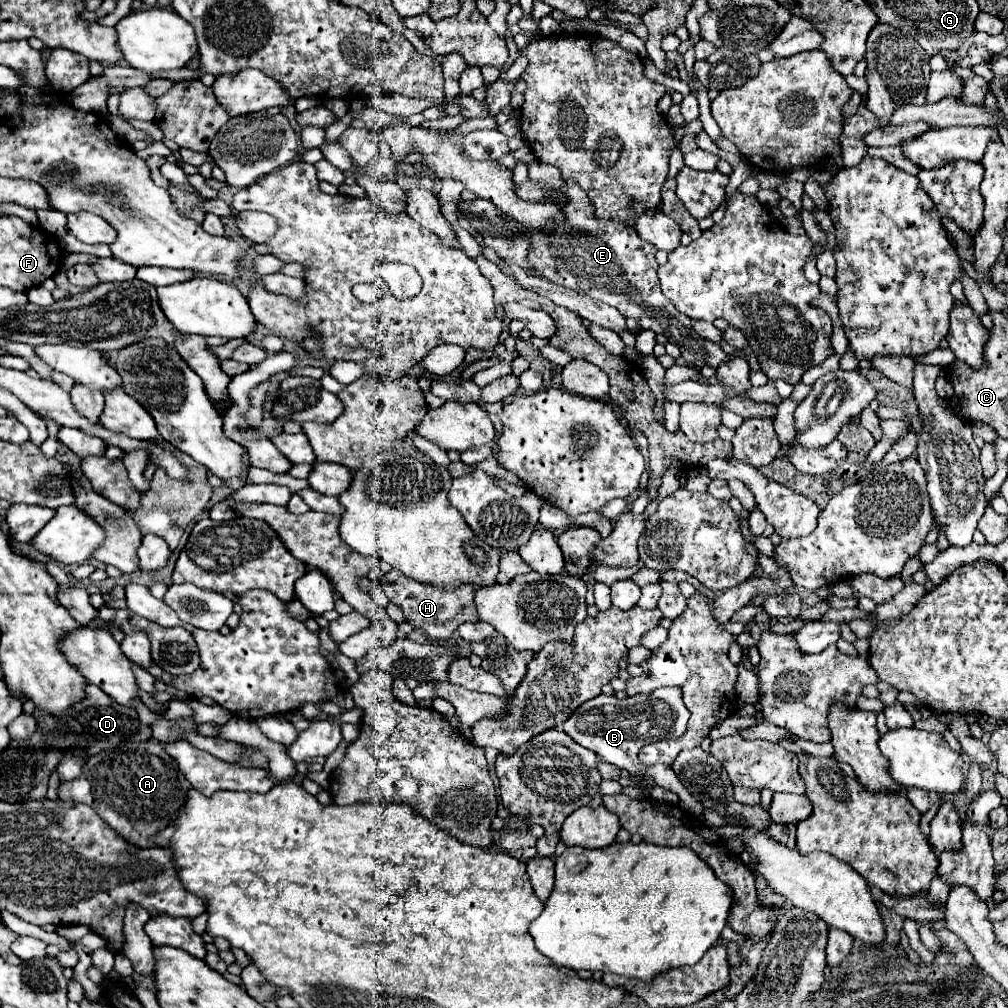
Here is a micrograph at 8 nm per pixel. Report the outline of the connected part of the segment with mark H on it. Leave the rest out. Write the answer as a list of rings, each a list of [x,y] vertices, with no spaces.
[[[391,570],[383,576],[381,586],[389,598],[391,604],[397,604],[403,610],[403,616],[409,624],[413,624],[417,630],[421,630],[431,640],[447,640],[453,636],[453,632],[463,622],[477,622],[477,610],[475,610],[475,586],[473,584],[461,584],[457,590],[441,592],[441,588],[431,584],[419,584],[417,580],[409,580],[397,570]]]

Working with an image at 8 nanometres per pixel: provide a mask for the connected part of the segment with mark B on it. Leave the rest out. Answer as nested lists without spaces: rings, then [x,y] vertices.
[[[657,688],[649,694],[637,694],[637,696],[627,696],[627,698],[617,698],[617,696],[597,696],[593,700],[587,700],[573,712],[569,720],[563,724],[563,732],[569,734],[577,744],[585,746],[587,750],[593,750],[601,760],[615,764],[617,768],[625,768],[627,772],[649,776],[657,780],[657,786],[675,792],[681,792],[681,782],[675,776],[671,766],[665,764],[655,764],[647,766],[637,760],[637,752],[657,740],[667,740],[667,738],[679,738],[689,720],[689,710],[681,702],[681,690],[679,688]]]

